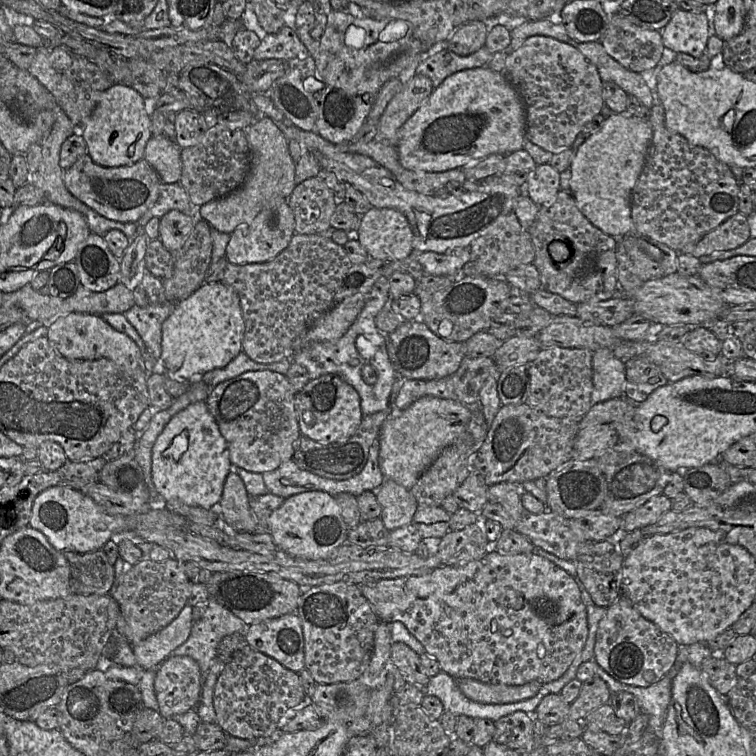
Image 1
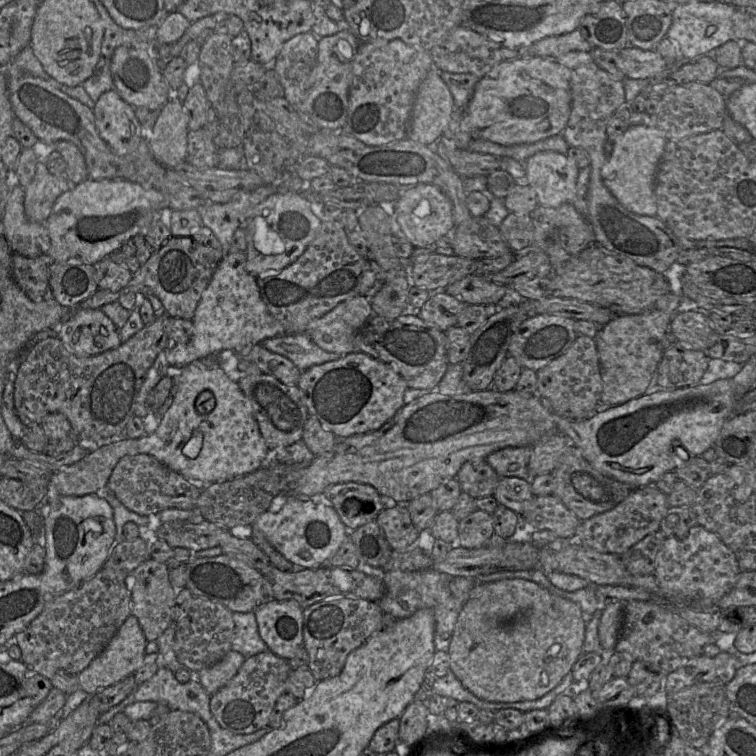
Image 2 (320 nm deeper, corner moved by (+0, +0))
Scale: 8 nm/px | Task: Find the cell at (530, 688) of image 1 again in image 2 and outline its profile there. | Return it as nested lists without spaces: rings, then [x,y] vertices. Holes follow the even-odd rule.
[[[514,578],[497,580],[483,584],[475,584],[473,589],[470,591],[467,601],[459,613],[452,633],[451,641],[447,651],[449,655],[449,669],[462,683],[464,688],[469,690],[474,696],[483,701],[520,702],[537,700],[553,690],[567,675],[567,673],[571,672],[574,664],[582,654],[585,630],[586,617],[579,605],[566,598],[552,594],[547,589],[543,588],[535,582],[521,578]]]

